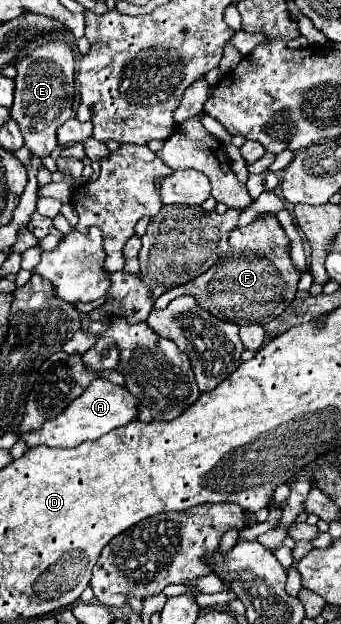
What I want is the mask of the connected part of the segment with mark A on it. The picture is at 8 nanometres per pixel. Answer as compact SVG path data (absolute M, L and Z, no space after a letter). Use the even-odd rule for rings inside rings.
M96 378L84 390L84 394L80 394L74 402L70 402L66 406L66 410L62 410L62 414L58 414L58 418L46 420L42 424L42 428L38 428L38 430L22 432L20 440L26 442L26 446L38 446L38 444L58 446L58 448L78 446L86 440L96 440L100 436L104 436L106 432L132 422L136 418L136 406L138 406L138 400L124 386L116 386L112 382Z

